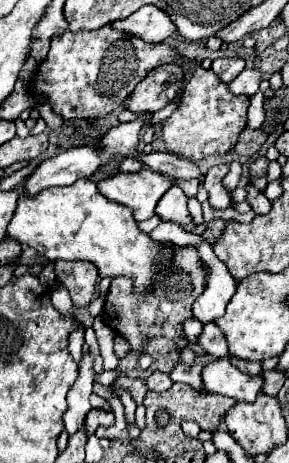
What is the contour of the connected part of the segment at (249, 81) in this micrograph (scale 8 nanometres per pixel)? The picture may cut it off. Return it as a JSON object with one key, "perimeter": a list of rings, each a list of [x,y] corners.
{"perimeter":[[[244,68],[232,82],[230,82],[230,92],[232,94],[246,94],[252,96],[258,92],[260,86],[260,72],[258,70],[248,70]]]}

